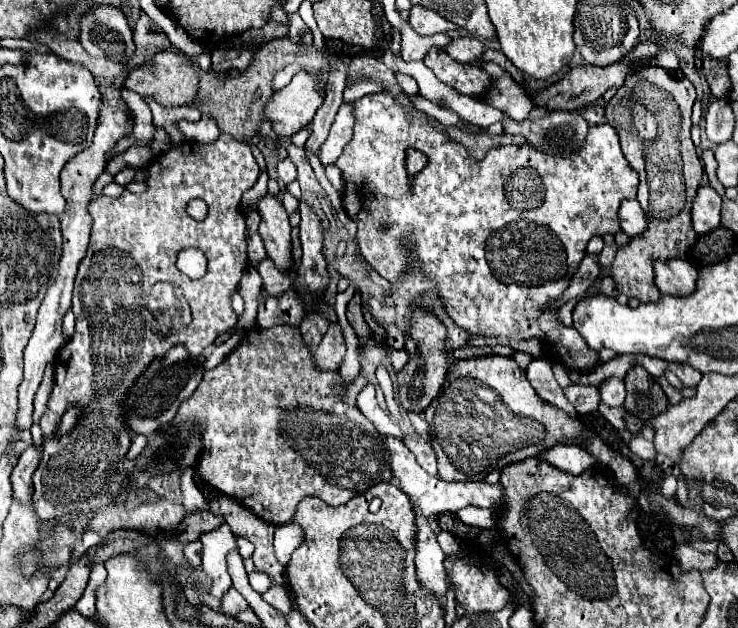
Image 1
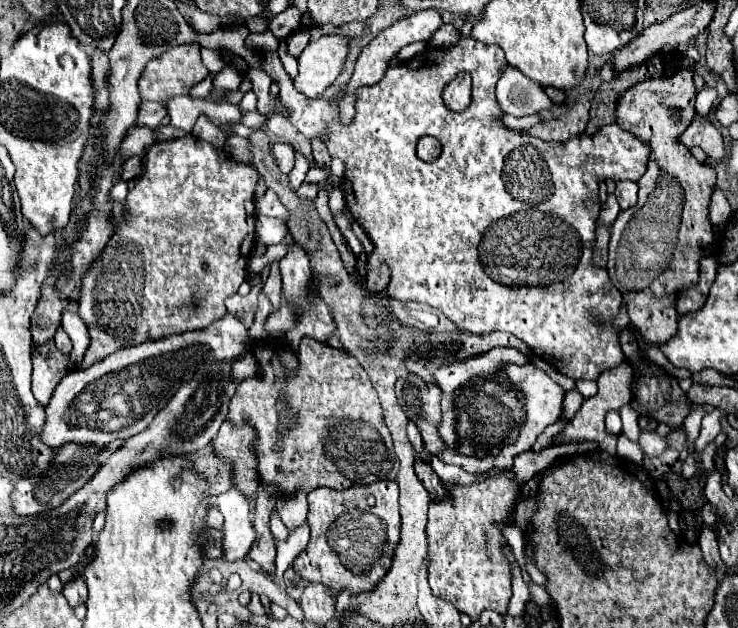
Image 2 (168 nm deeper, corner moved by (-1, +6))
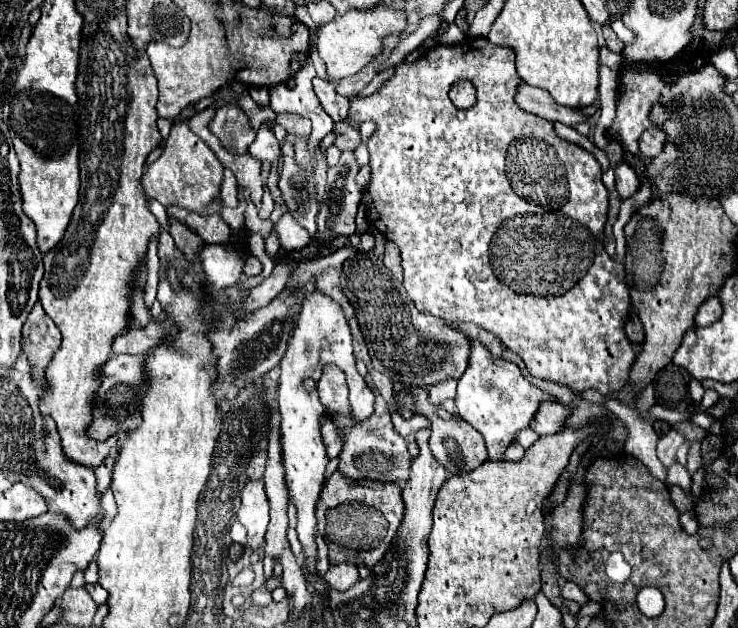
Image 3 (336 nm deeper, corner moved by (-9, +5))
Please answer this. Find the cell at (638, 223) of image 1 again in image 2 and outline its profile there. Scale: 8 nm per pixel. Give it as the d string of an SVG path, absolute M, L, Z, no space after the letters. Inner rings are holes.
M616 181L616 199L620 203L620 209L628 209L632 205L636 205L636 193L638 193L638 185L634 181Z

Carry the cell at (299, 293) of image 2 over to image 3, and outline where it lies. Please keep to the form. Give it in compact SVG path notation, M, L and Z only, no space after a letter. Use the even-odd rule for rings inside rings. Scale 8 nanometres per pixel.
M320 290L306 292L292 340L288 342L288 348L278 364L280 366L278 404L280 404L280 416L282 416L282 456L284 456L284 468L286 468L286 484L290 490L290 498L294 500L294 504L298 508L296 532L298 532L298 540L304 546L306 576L318 596L324 596L328 590L324 580L314 570L314 560L316 560L314 508L316 508L318 494L324 484L324 468L328 464L324 442L320 436L320 416L326 410L320 404L316 392L308 394L302 388L302 380L314 378L318 382L318 378L322 374L322 366L328 362L336 364L346 374L348 388L350 388L350 406L352 406L354 418L358 418L358 420L368 418L374 410L374 392L366 386L364 378L358 374L358 370L354 366L356 358L352 354L352 334L350 334L350 326L344 316L344 310L342 310L342 306L338 306L338 302L334 302L330 296L322 294Z

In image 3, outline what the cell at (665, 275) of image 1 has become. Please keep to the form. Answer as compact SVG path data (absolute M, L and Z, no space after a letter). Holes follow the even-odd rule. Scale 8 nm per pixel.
M710 296L696 312L694 320L698 326L710 326L712 322L716 322L716 318L720 318L722 314L722 306L720 306L720 300L716 296Z

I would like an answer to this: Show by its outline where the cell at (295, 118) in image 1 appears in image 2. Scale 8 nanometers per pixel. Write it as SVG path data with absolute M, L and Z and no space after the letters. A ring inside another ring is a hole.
M322 33L312 37L298 57L298 77L294 79L296 89L306 97L320 97L326 87L334 83L340 75L346 55L348 55L348 37L340 33Z

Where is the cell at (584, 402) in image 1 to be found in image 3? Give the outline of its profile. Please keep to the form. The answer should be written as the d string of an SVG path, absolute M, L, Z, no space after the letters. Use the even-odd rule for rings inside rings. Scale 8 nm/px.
M560 402L542 404L540 410L538 410L538 414L532 420L532 430L538 436L554 434L554 432L558 432L558 430L564 428L564 424L572 416L572 412L574 412L572 406L566 406L566 404L560 404Z

